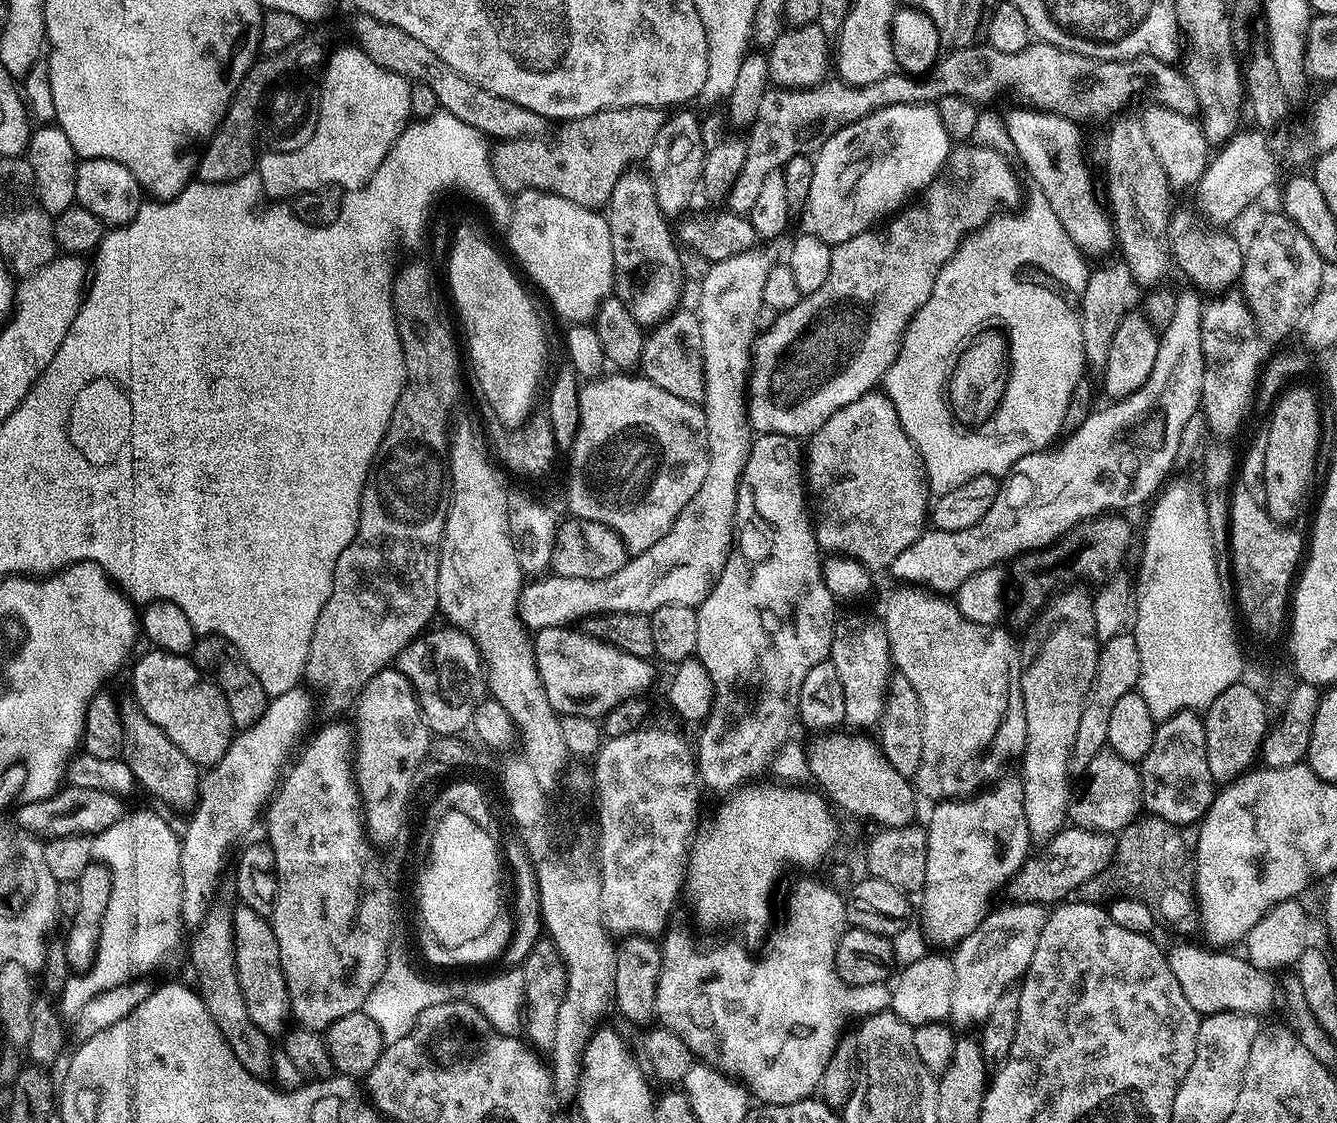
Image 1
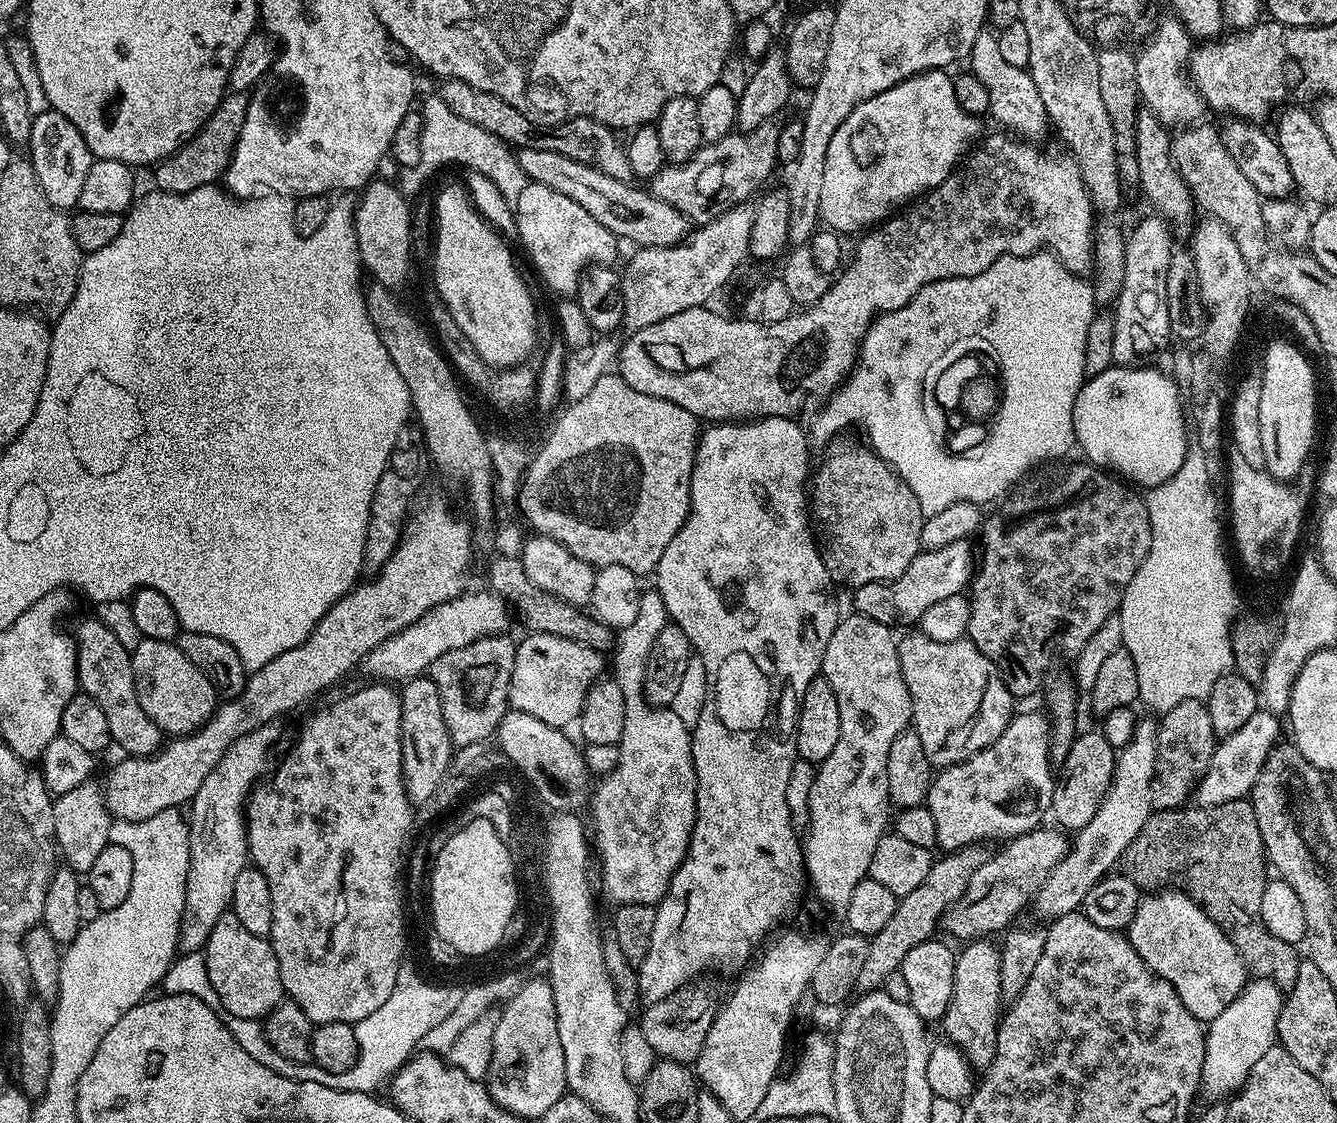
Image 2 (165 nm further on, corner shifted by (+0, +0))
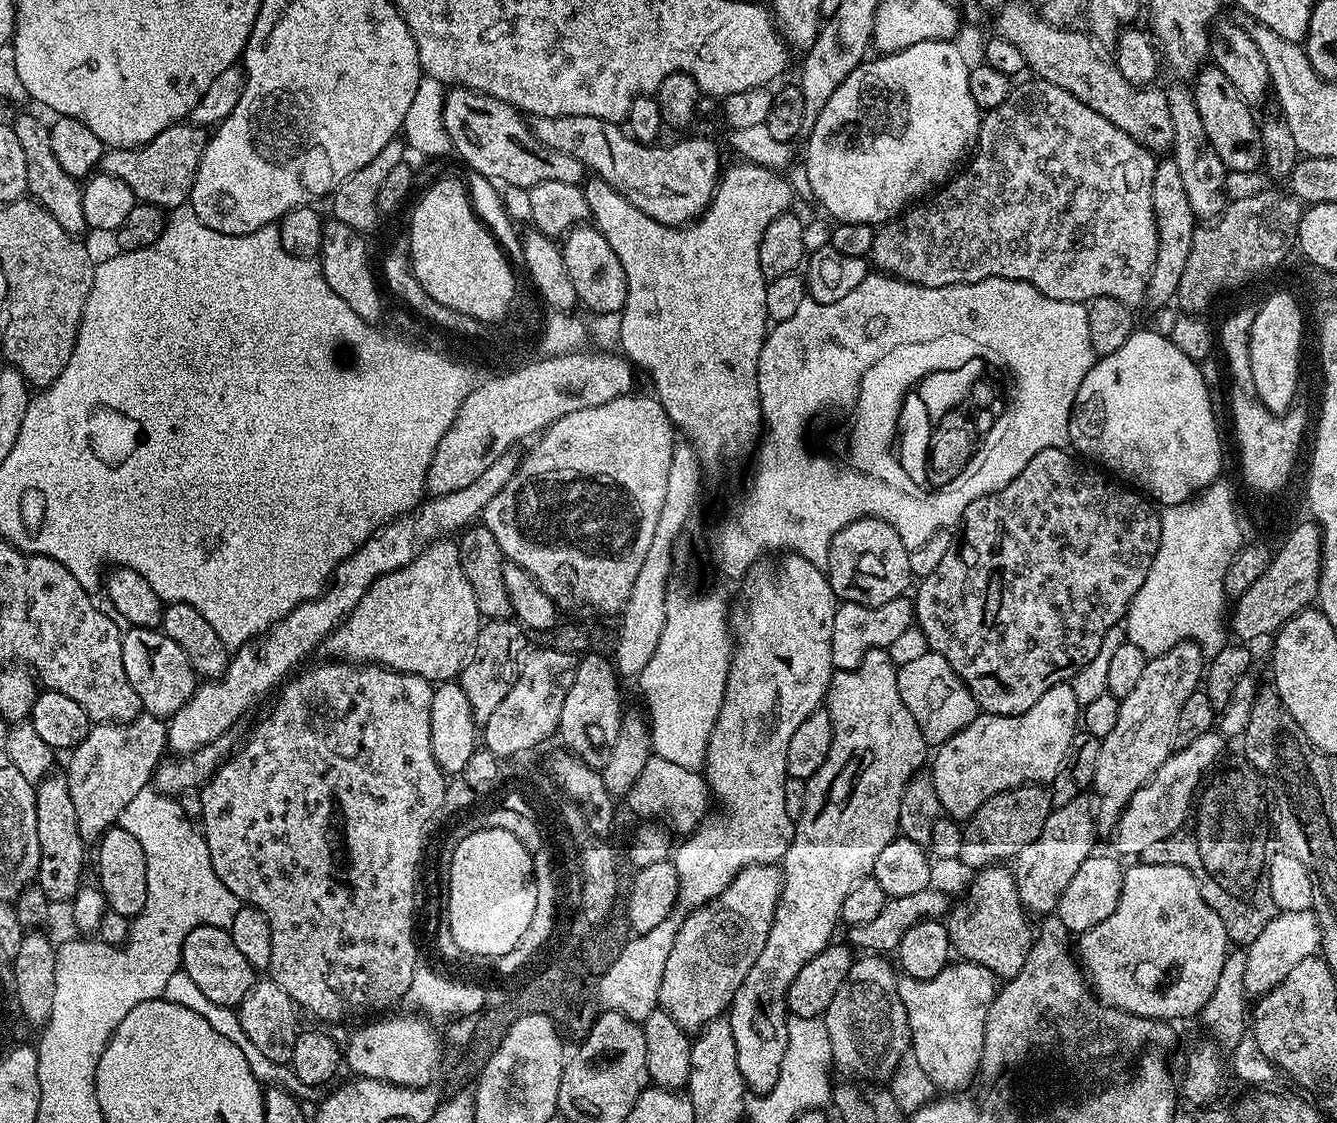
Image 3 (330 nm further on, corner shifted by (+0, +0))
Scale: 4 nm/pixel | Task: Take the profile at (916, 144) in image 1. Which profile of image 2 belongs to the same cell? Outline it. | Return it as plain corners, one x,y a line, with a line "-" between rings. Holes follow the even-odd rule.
933,70
911,76
909,80
903,80
890,90
862,102
846,122
834,130
830,150
826,150
820,203
821,221
831,231
860,234
899,213
909,202
931,192
956,171
969,149
981,139
981,117
966,114
962,106
958,106
958,98
954,98
953,77
948,74
944,70

